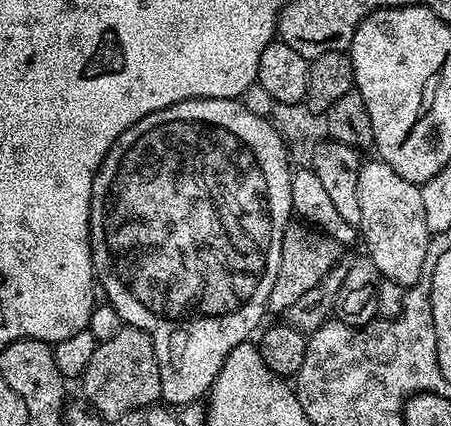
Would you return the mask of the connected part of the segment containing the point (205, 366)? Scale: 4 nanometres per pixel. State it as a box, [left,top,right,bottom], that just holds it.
[89,99,294,408]

